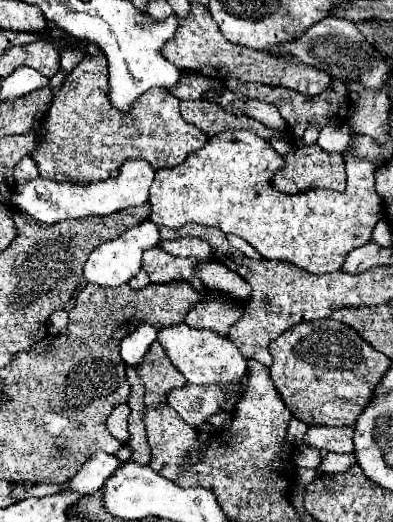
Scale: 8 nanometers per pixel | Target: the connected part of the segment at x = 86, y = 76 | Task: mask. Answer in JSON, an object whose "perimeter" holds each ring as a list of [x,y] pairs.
{"perimeter":[[[86,56],[74,70],[68,74],[68,78],[62,82],[60,90],[54,94],[50,110],[44,120],[42,140],[38,140],[36,150],[32,154],[32,160],[38,166],[38,172],[42,178],[64,182],[64,180],[80,180],[80,182],[92,182],[92,180],[106,180],[110,178],[112,170],[118,170],[126,160],[140,158],[150,162],[154,170],[162,168],[174,168],[182,164],[188,154],[194,150],[200,150],[208,136],[200,132],[196,126],[188,124],[180,116],[180,100],[163,88],[151,88],[144,92],[130,114],[120,114],[112,108],[108,100],[108,68],[104,56]]]}

